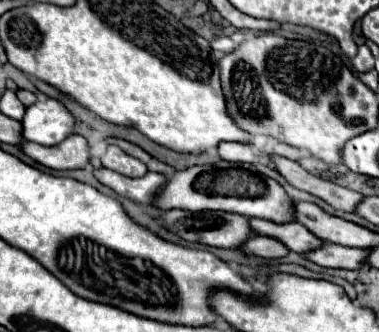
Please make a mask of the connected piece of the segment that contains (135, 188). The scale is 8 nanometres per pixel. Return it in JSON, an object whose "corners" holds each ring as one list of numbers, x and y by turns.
{"corners":[[106,167,94,169,92,173,102,185,110,187,118,195,136,203,152,203,154,193,166,183,166,177,162,177,160,173,146,173,146,177,140,177,140,179,122,177,120,173,114,173]]}

